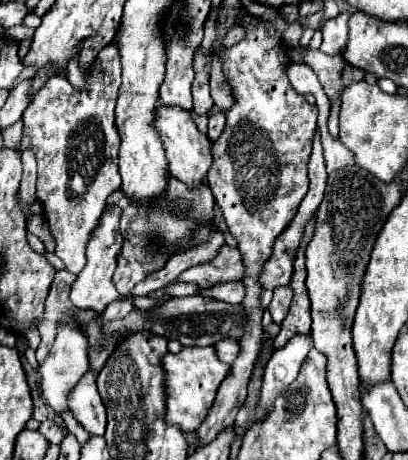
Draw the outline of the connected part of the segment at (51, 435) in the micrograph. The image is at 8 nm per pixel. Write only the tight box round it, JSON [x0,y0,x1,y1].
[38,420,62,444]

